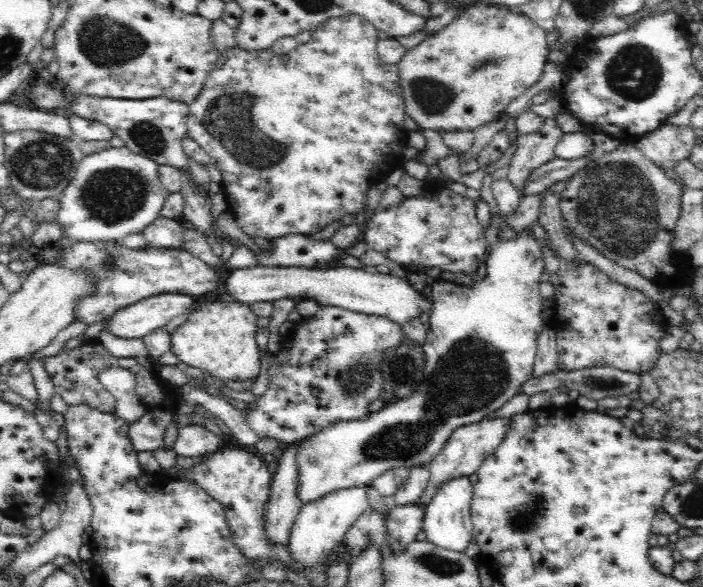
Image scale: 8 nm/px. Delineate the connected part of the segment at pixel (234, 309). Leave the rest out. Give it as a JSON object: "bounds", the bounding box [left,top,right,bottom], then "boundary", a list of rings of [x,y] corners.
{"bounds":[170,300,260,380],"boundary":[[[214,300],[192,308],[188,318],[170,332],[170,351],[178,362],[200,368],[216,379],[252,380],[260,370],[260,354],[254,339],[257,316],[248,305],[236,301]]]}

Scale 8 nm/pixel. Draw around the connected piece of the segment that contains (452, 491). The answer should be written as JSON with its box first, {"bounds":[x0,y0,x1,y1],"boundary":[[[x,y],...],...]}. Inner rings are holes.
{"bounds":[421,476,473,552],"boundary":[[[468,476],[450,478],[448,482],[440,484],[428,502],[422,520],[421,528],[426,533],[427,541],[441,549],[463,552],[472,540],[471,498],[473,483]]]}

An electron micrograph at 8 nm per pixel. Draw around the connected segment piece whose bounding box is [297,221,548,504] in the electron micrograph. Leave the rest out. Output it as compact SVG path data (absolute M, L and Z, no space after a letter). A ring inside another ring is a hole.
M536 221L530 222L520 234L490 247L481 271L472 284L460 284L458 290L448 290L446 279L440 278L431 285L430 325L421 344L424 353L422 382L403 400L386 403L380 410L364 418L328 425L306 440L297 454L297 493L303 504L340 488L370 486L374 478L391 468L428 466L443 449L453 430L496 416L505 403L522 394L524 382L534 377L537 338L548 318L543 310L544 298L539 293L538 285L542 282L546 263L542 245L533 236L535 224Z

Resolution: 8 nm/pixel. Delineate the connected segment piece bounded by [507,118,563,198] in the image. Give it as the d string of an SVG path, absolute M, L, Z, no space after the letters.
M546 118L544 126L536 134L520 135L518 150L510 164L507 180L524 198L524 186L536 168L555 158L555 147L563 136L553 118Z

